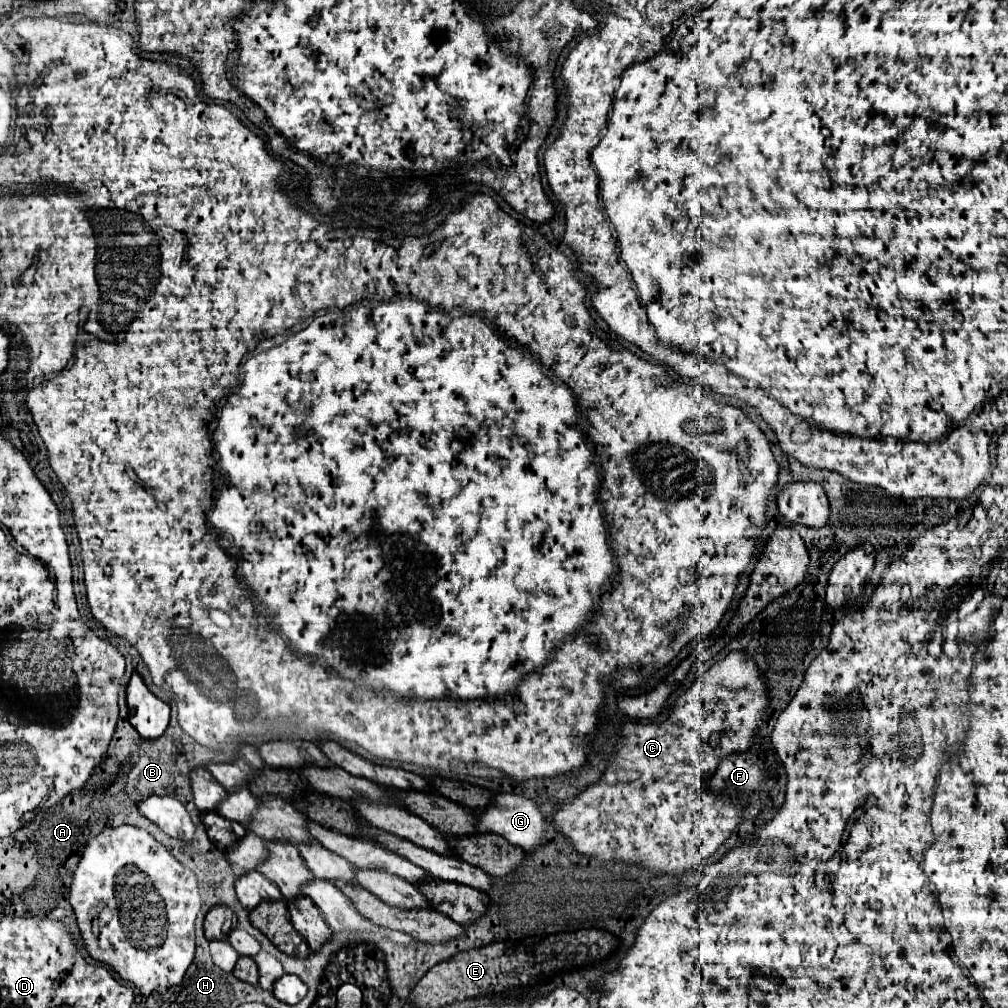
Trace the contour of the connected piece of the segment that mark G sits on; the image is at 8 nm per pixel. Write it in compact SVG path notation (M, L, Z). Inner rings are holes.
M501 793L501 795L495 795L493 805L489 805L479 815L479 827L477 829L481 833L485 833L485 831L497 833L497 835L505 837L509 843L513 843L525 851L533 851L533 849L545 845L545 825L547 825L547 821L545 821L545 817L543 817L543 813L535 801L519 797L519 795Z

